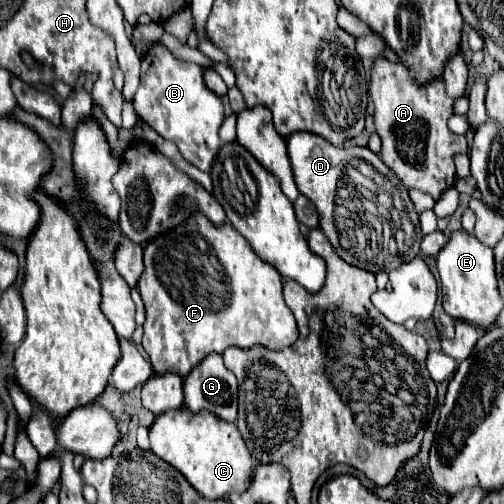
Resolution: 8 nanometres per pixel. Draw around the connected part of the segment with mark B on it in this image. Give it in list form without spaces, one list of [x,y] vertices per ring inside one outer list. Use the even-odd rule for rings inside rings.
[[[154,47],[142,57],[142,75],[134,95],[134,109],[148,127],[172,141],[190,165],[210,173],[214,157],[222,147],[218,129],[224,121],[224,107],[220,97],[204,85],[200,65],[178,59],[166,47]]]

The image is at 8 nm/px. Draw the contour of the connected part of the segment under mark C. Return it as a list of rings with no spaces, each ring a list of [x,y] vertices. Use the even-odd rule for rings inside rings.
[[[182,407],[178,413],[164,413],[162,417],[156,417],[150,427],[150,443],[154,455],[176,467],[204,499],[226,497],[234,491],[240,493],[250,485],[254,459],[246,449],[238,427],[222,421],[210,411],[190,413]]]

